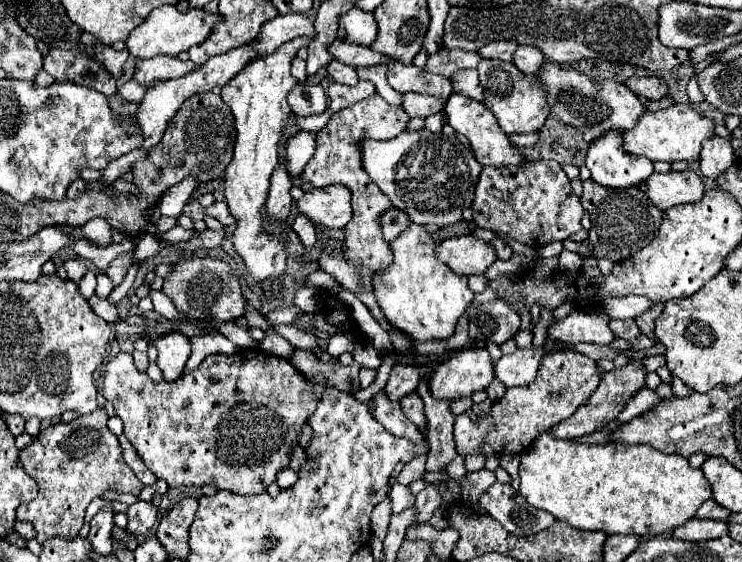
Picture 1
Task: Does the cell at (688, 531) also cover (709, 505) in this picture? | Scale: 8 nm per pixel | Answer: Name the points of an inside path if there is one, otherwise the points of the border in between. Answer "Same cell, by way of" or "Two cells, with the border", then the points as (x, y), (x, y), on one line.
Two cells, with the border (694, 518), (728, 522)

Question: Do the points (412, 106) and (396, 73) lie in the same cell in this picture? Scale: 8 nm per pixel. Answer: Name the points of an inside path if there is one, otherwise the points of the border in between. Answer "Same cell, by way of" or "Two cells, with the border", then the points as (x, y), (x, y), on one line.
Two cells, with the border (402, 94), (408, 92), (422, 93), (423, 95), (434, 97), (436, 98), (436, 100), (439, 100), (442, 104), (444, 104)

